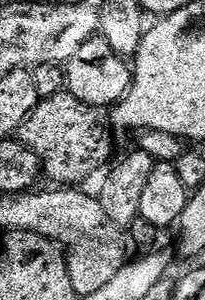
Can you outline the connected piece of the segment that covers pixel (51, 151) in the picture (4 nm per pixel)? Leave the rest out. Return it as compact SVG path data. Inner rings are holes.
M43 98L32 113L37 116L37 132L25 132L24 126L21 125L17 139L33 150L44 163L51 165L51 168L43 168L48 179L53 180L59 175L67 174L69 178L86 181L97 168L112 159L113 148L110 140L105 137L96 109L80 100L77 104L49 104L49 101ZM97 146L100 146L101 156L97 156Z

